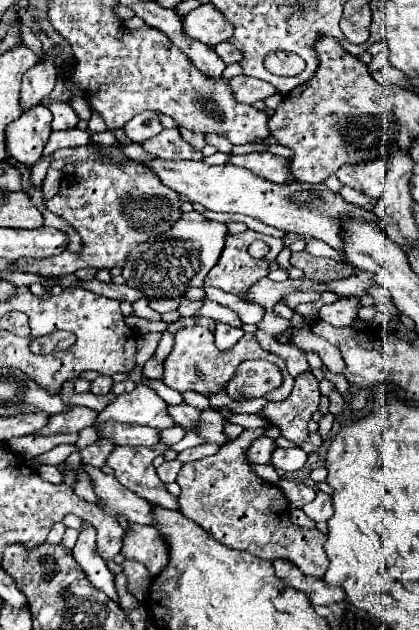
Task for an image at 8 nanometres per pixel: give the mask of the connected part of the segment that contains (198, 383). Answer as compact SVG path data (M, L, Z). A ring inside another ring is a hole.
M190 326L190 328L178 330L174 348L172 348L170 356L164 362L164 384L178 390L178 392L188 392L190 390L190 392L210 396L210 394L216 394L220 390L226 390L226 384L234 376L236 366L242 360L252 360L252 358L262 358L262 360L268 360L268 362L276 362L276 366L280 366L283 377L281 386L267 393L264 397L268 402L286 400L294 386L294 378L288 374L286 364L284 364L284 360L280 356L264 352L260 348L260 344L256 342L254 334L244 334L244 338L240 342L236 342L230 350L218 350L214 346L214 334L208 328L202 328L202 326Z

